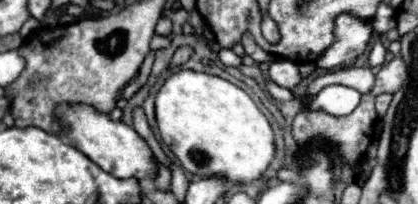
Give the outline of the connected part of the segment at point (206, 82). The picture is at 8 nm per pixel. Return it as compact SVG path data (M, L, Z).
M185 68L171 74L157 90L155 116L163 142L177 154L181 166L199 178L219 174L229 182L247 184L261 178L275 156L267 118L247 92L219 76Z

